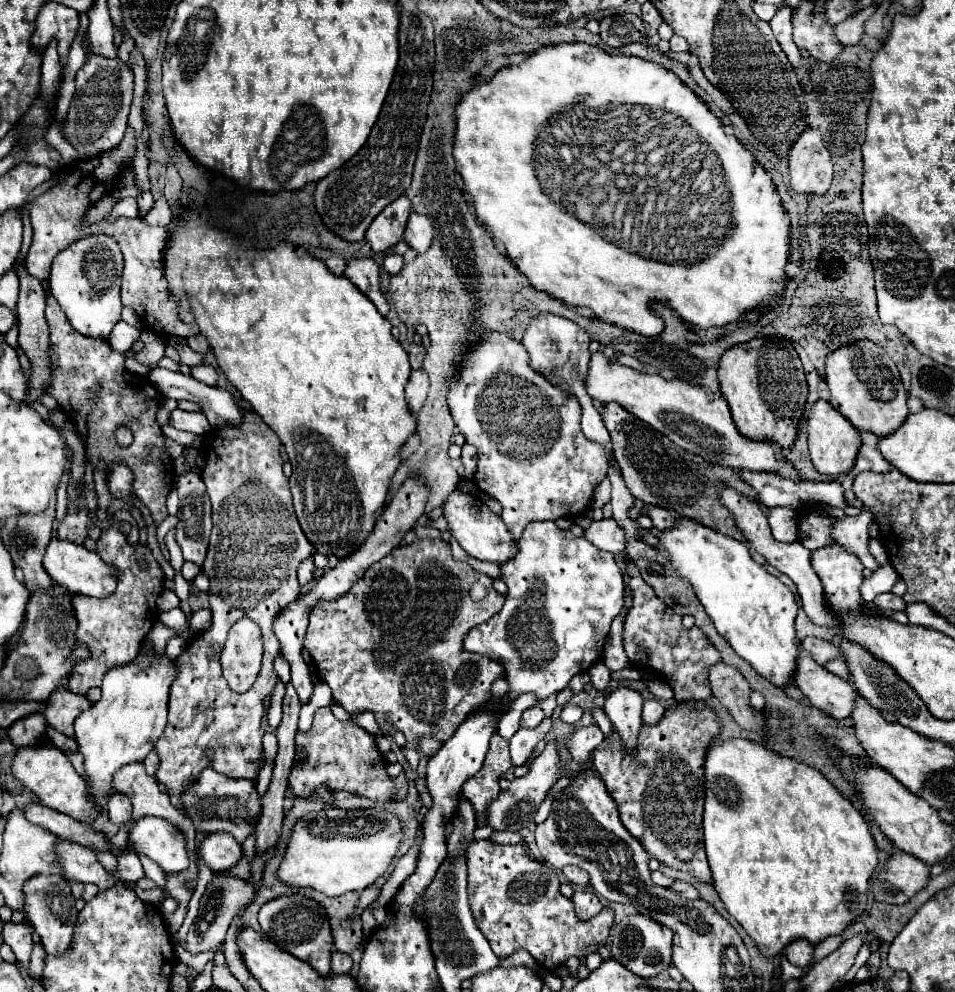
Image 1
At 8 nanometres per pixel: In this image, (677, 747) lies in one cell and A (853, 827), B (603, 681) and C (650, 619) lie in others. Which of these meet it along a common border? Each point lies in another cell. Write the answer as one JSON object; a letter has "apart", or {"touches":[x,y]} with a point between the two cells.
{"A":{"touches":[703,813]},"B":"apart","C":{"touches":[691,700]}}

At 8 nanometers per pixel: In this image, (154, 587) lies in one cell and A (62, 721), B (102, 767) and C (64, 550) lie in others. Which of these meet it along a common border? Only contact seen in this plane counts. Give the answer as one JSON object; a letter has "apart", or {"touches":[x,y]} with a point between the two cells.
{"A":{"touches":[75,693]},"B":{"touches":[117,665]},"C":{"touches":[116,579]}}

